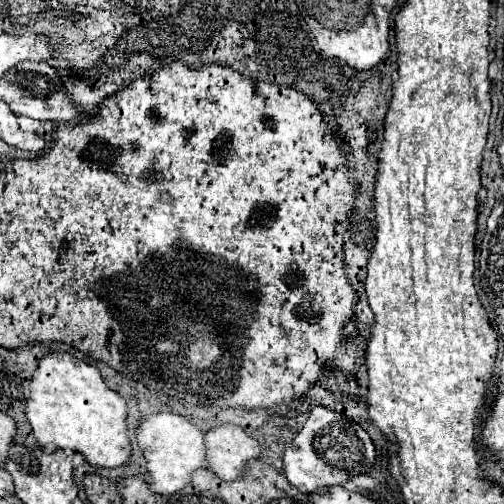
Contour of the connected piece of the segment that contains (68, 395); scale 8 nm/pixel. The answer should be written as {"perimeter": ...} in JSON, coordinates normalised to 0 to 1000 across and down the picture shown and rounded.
{"perimeter":[[[99,700],[75,712],[75,728],[60,752],[52,831],[83,887],[99,879],[111,891],[163,899],[183,927],[238,927],[258,911],[258,875],[250,859],[250,796],[210,768],[198,736],[187,724],[159,716],[139,700]]]}

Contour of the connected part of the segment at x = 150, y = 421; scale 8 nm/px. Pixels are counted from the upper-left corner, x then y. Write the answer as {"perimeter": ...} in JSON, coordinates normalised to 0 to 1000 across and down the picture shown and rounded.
{"perimeter":[[[310,819],[286,827],[270,847],[270,875],[290,911],[294,958],[306,978],[341,982],[357,974],[377,958],[377,942],[409,923],[405,855],[397,855],[389,843],[349,819]]]}

